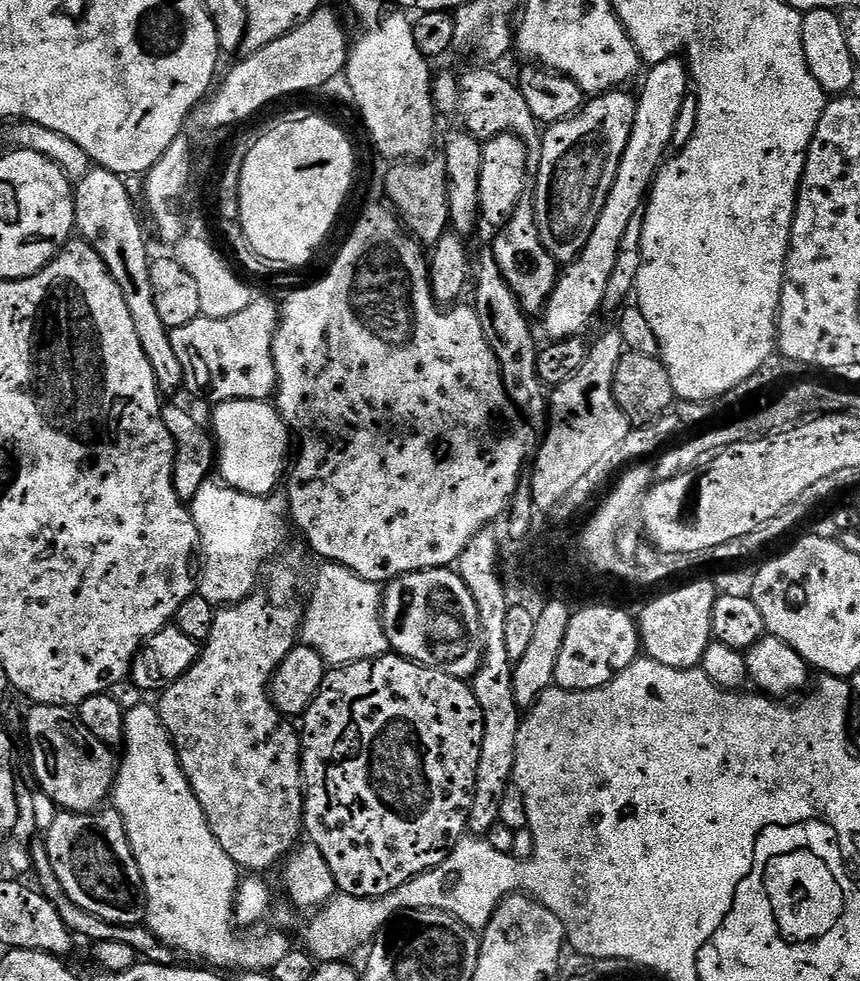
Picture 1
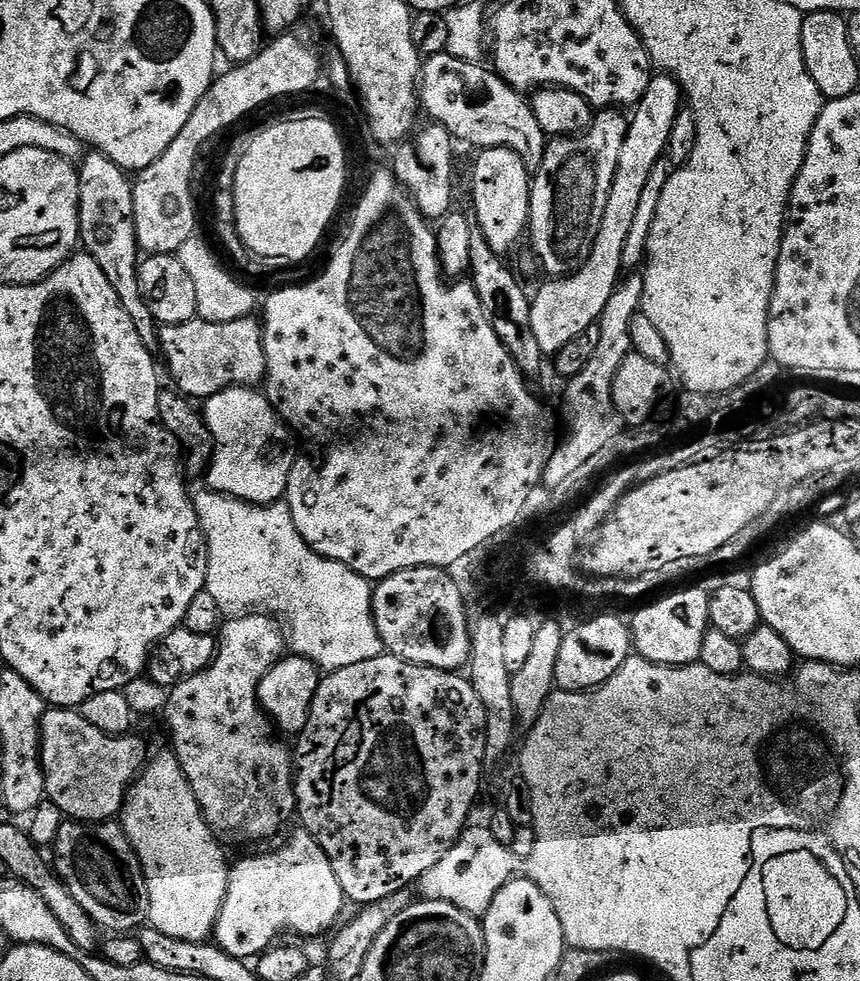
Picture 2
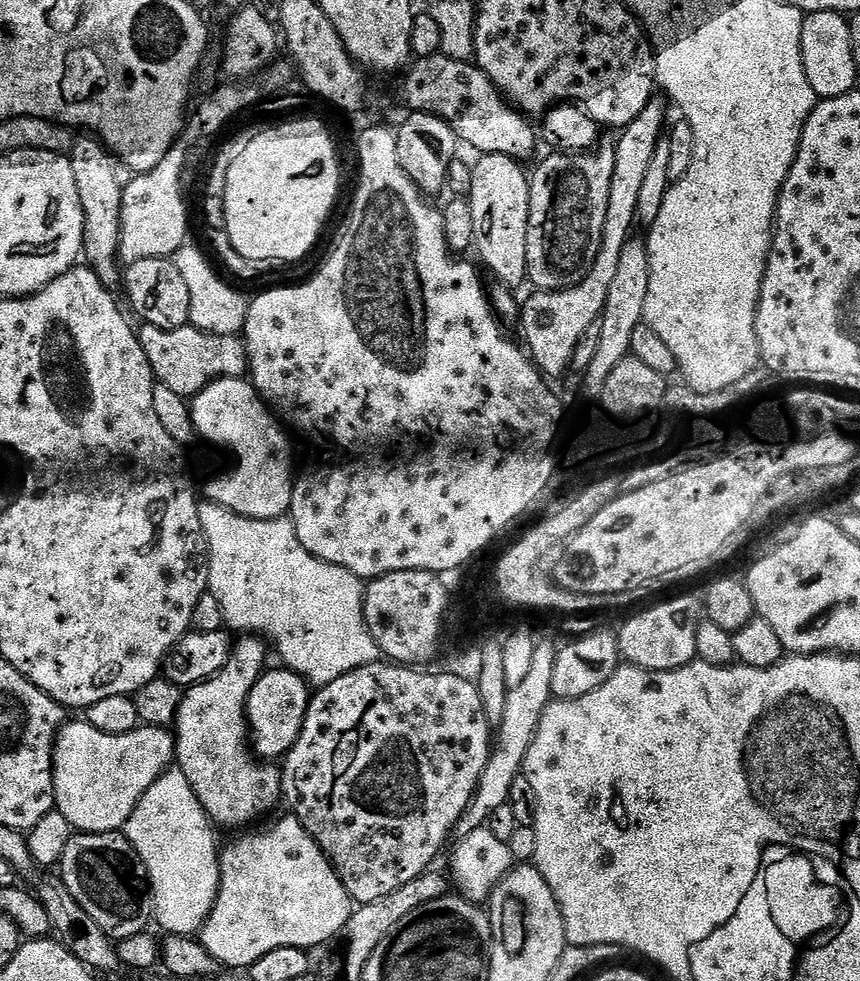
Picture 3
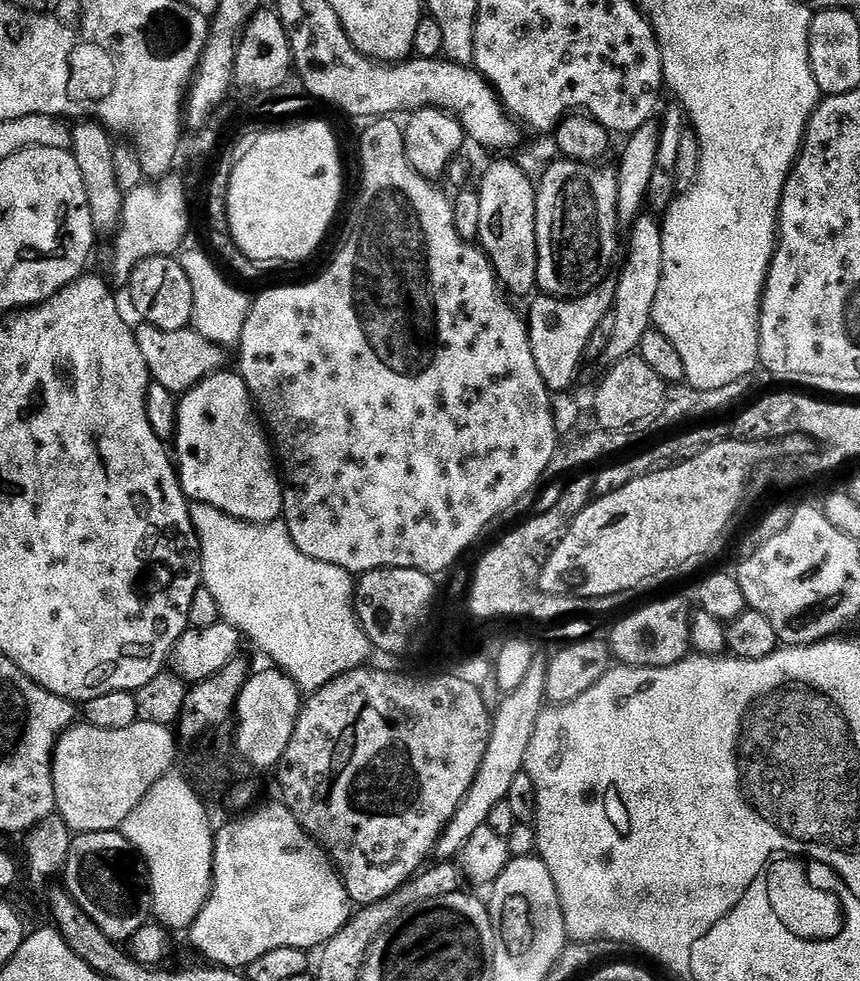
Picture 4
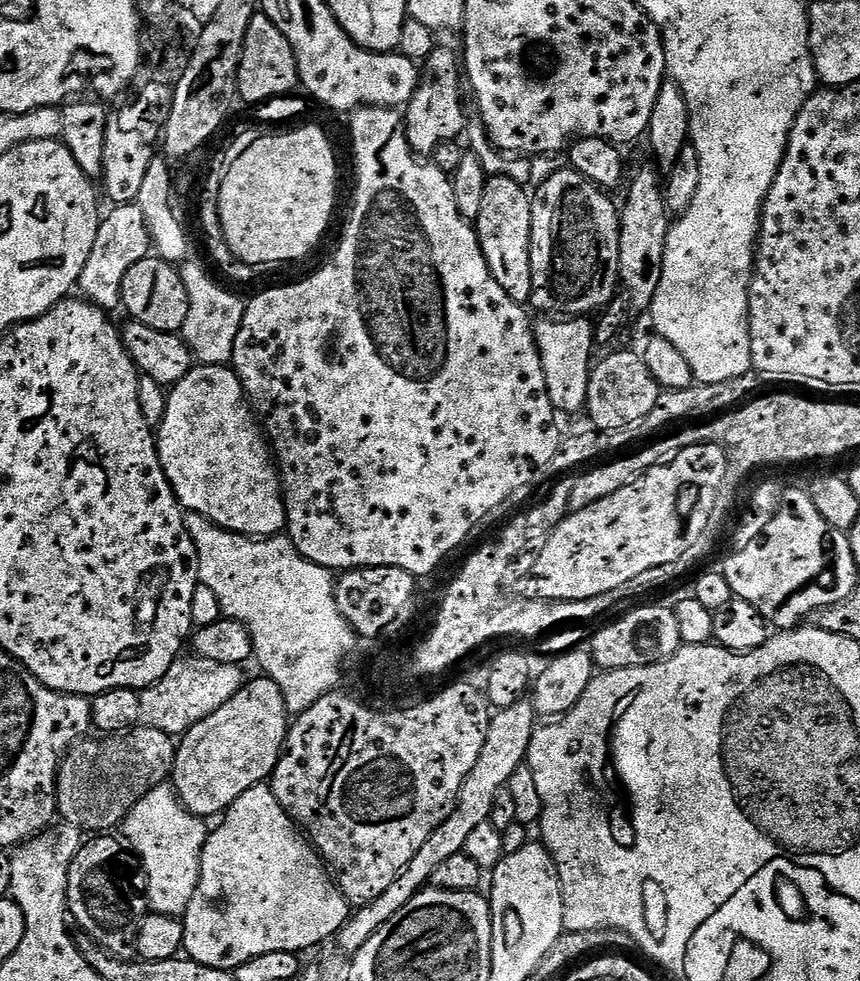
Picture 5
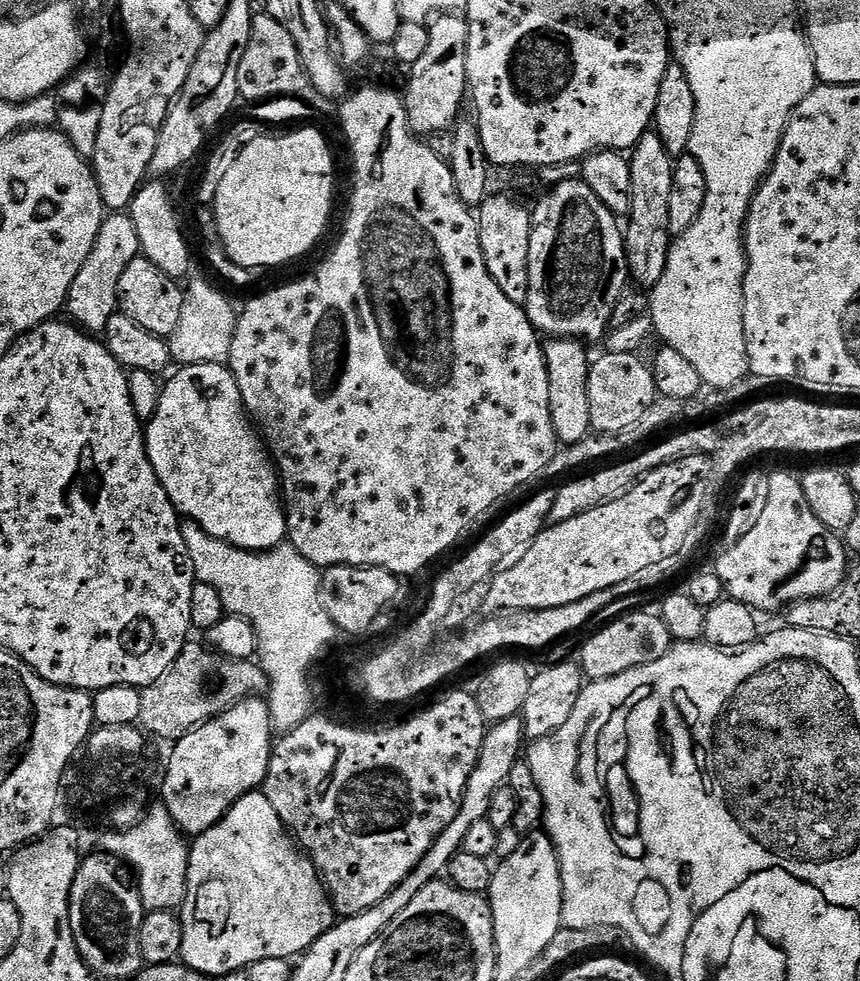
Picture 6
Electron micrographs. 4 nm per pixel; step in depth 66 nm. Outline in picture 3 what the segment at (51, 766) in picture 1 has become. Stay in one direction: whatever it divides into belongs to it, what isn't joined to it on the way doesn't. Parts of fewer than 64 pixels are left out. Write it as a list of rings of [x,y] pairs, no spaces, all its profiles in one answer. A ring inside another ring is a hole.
[[[86,720],[80,722],[67,721],[60,731],[57,732],[56,741],[53,744],[52,754],[52,777],[54,778],[55,792],[55,811],[58,811],[66,818],[67,822],[75,831],[86,833],[110,833],[123,829],[124,824],[129,820],[130,814],[137,808],[137,802],[141,800],[141,796],[153,785],[153,782],[167,771],[171,764],[175,761],[175,735],[166,728],[158,728],[152,725],[139,725],[132,731],[128,731],[124,735],[106,734],[105,731],[98,730],[97,727],[90,726]]]

